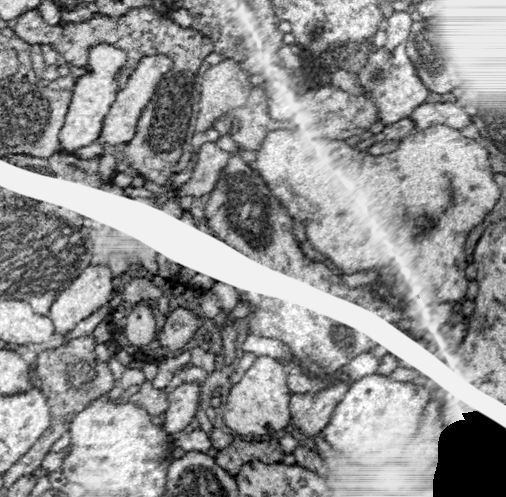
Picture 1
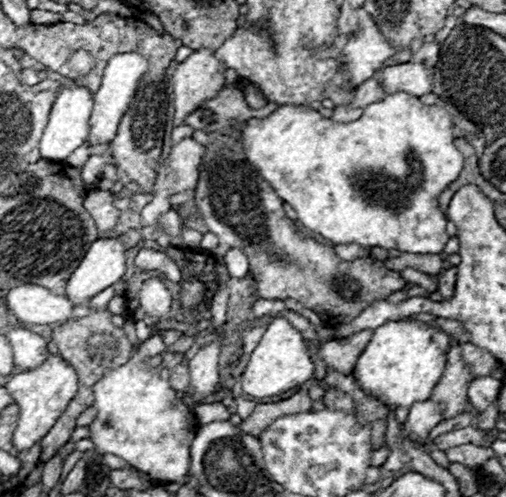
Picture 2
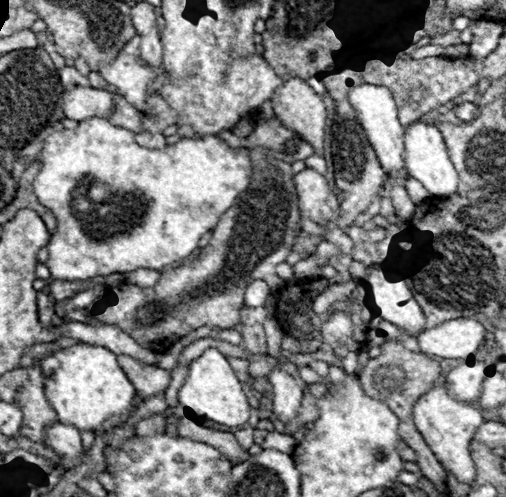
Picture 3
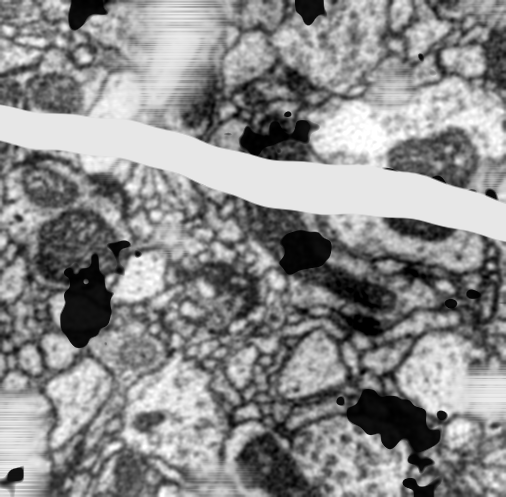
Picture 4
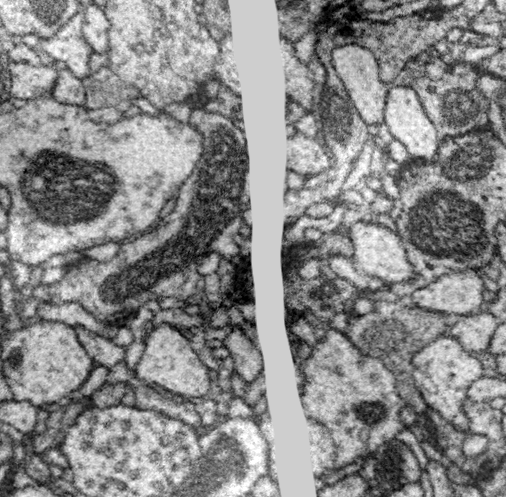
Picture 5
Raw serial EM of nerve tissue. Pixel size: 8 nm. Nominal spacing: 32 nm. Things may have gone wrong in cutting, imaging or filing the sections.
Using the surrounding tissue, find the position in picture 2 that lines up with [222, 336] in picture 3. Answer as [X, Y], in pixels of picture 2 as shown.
[270, 307]

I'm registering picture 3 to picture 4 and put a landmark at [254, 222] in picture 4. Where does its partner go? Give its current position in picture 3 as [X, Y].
[279, 232]

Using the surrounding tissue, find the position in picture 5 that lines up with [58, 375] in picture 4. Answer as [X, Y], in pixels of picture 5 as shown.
[471, 358]

